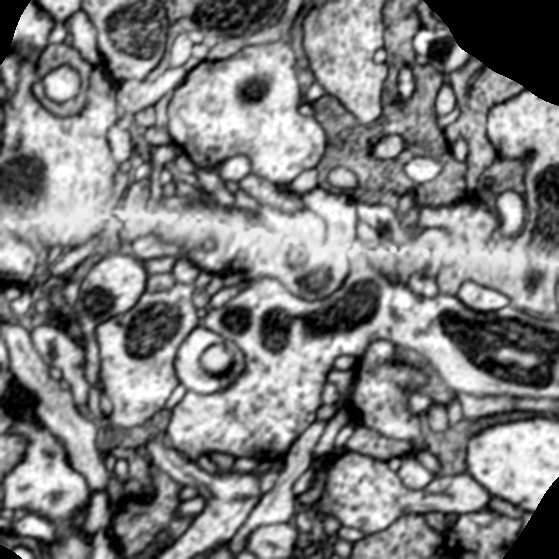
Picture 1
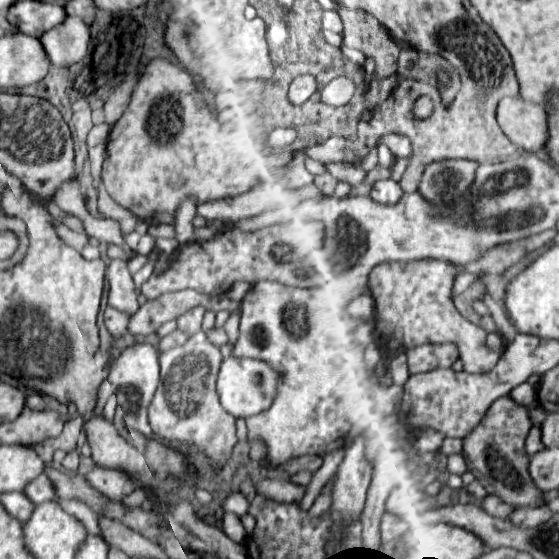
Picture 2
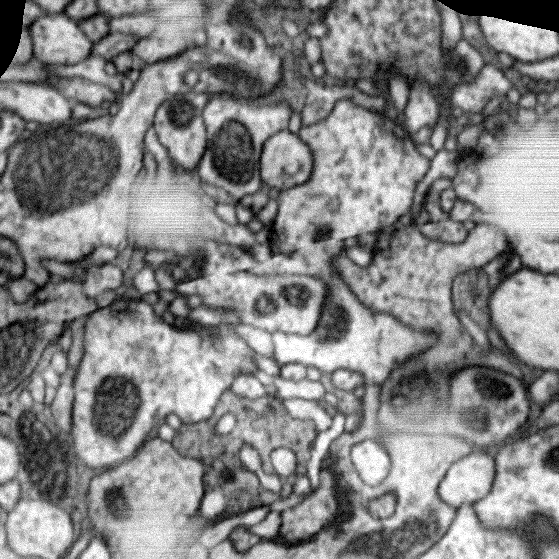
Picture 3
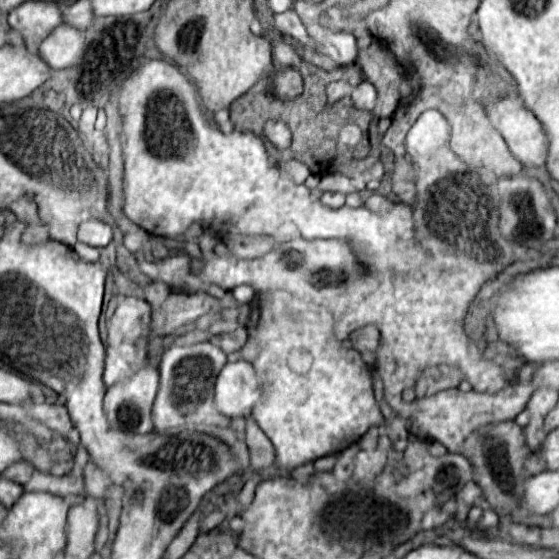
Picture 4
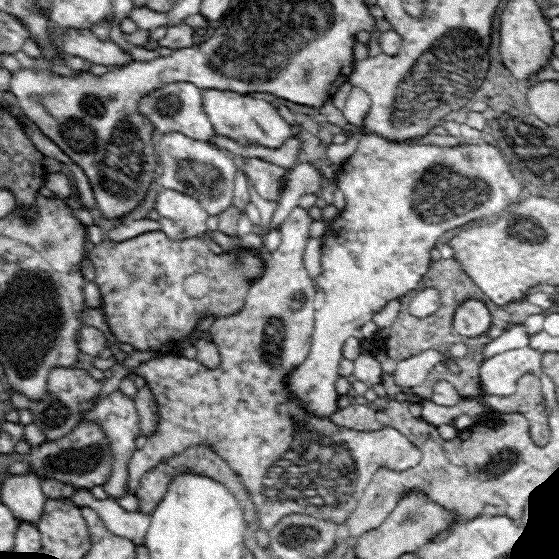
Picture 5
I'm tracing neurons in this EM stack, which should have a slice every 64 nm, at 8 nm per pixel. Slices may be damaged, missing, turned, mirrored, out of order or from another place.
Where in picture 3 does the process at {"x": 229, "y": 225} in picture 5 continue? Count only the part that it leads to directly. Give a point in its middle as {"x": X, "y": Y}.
{"x": 254, "y": 202}

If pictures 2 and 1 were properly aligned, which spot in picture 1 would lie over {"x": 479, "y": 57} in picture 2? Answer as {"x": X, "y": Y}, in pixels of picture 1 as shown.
{"x": 555, "y": 212}

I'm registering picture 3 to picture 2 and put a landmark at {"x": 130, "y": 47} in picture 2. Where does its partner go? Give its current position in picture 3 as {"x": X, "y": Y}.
{"x": 64, "y": 468}

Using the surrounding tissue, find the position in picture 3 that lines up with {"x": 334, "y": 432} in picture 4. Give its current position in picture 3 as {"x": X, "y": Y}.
{"x": 385, "y": 141}

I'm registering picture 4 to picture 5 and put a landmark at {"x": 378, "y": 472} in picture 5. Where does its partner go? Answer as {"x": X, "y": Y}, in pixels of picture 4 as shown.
{"x": 452, "y": 149}

